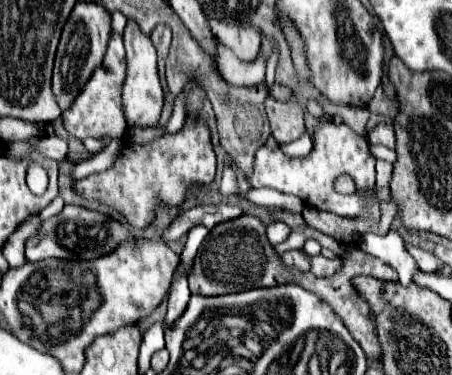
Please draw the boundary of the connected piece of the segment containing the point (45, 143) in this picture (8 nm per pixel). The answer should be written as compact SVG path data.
M47 135L41 143L39 143L39 151L55 161L63 161L63 157L67 157L67 141L63 137L57 135Z

